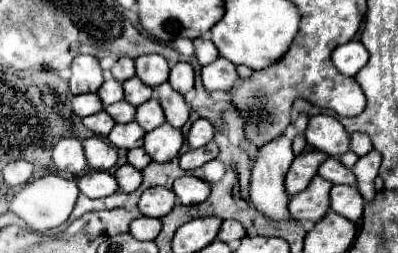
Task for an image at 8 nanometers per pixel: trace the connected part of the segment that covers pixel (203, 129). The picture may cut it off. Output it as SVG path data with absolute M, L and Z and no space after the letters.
M197 120L193 126L191 126L191 132L187 136L187 142L191 148L201 148L205 146L207 142L211 142L215 136L215 128L209 120Z

